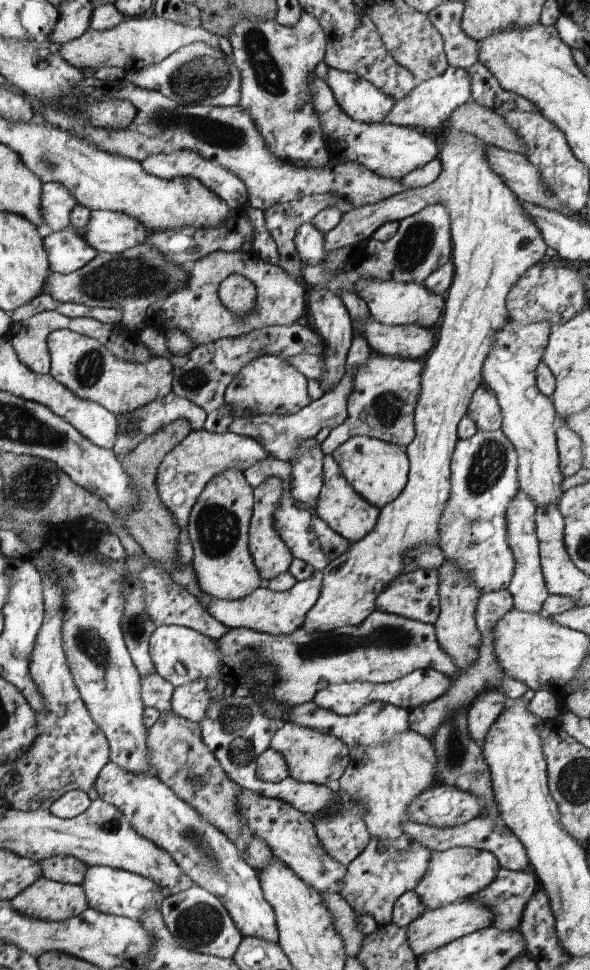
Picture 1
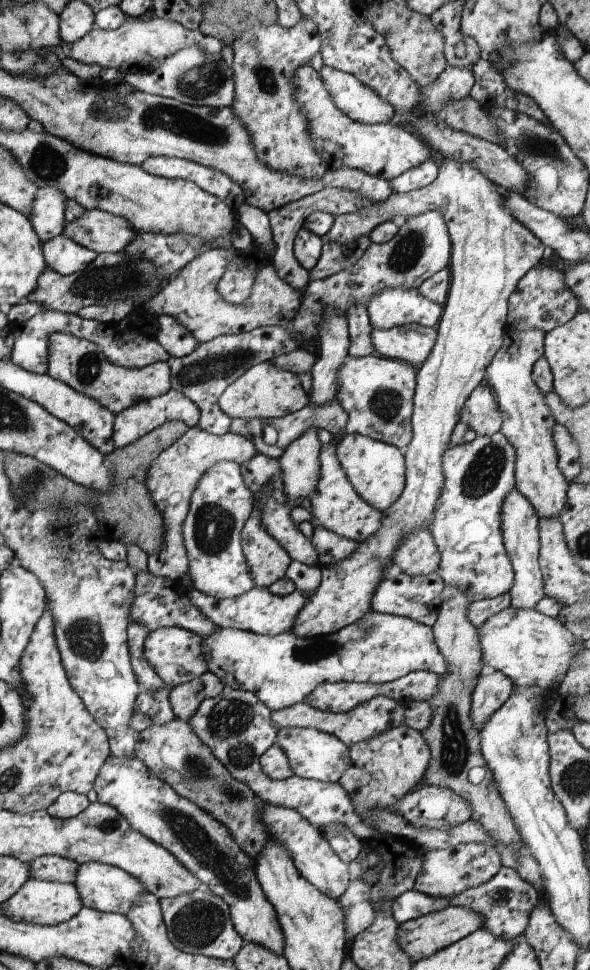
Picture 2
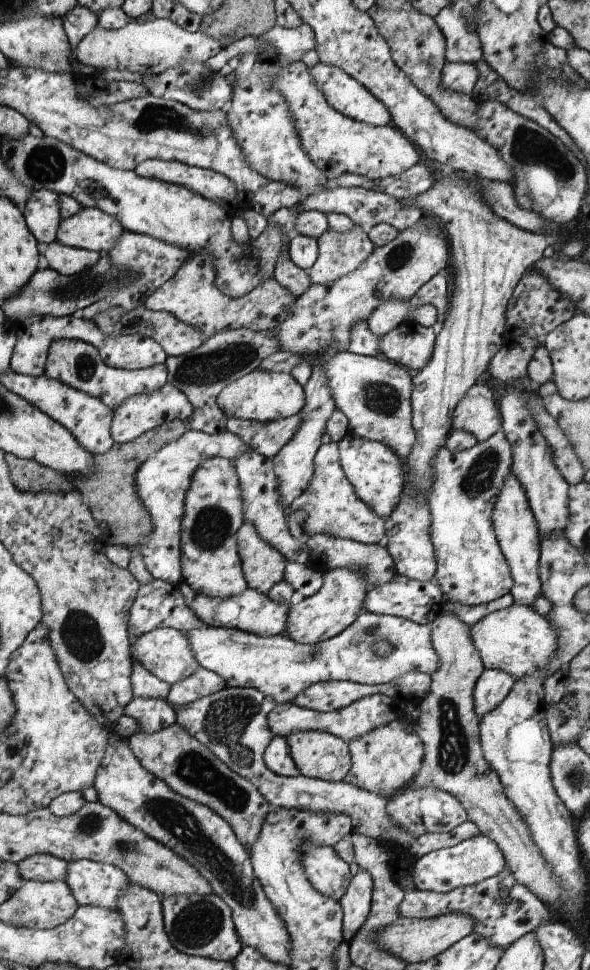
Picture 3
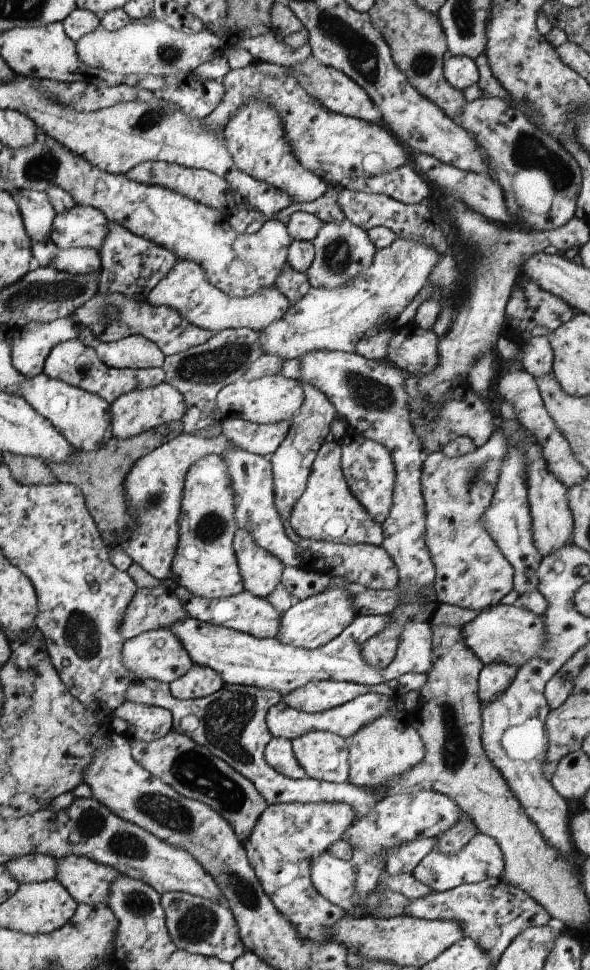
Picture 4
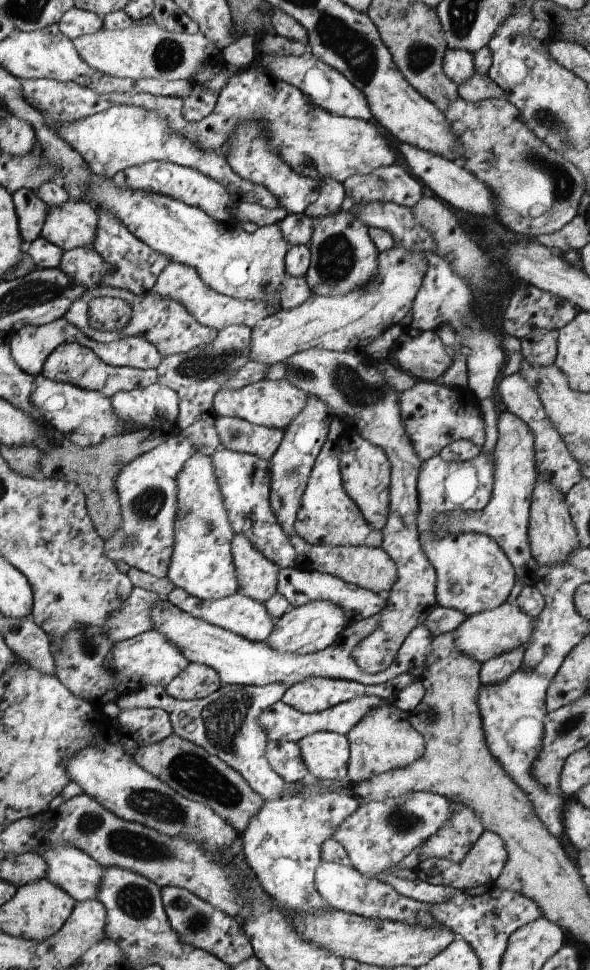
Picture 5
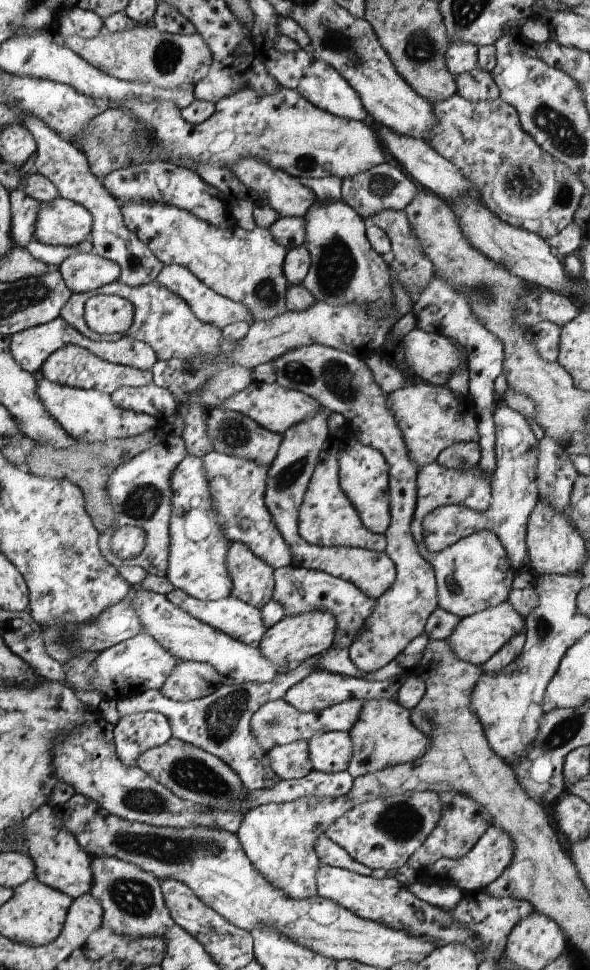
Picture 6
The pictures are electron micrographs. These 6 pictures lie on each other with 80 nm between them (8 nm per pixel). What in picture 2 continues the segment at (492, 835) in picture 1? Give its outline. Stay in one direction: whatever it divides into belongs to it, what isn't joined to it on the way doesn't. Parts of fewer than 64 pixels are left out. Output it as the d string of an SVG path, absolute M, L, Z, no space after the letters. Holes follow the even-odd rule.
M225 686L224 690L214 698L207 698L200 703L194 716L188 724L193 728L196 736L214 753L214 756L227 768L227 771L239 781L245 782L256 796L266 804L276 807L286 807L298 811L316 828L329 824L341 823L348 827L357 837L370 839L378 832L388 834L394 838L404 840L423 854L437 851L459 844L481 842L496 846L504 867L515 870L517 867L517 851L507 845L502 845L493 839L486 829L471 818L465 823L453 826L450 830L416 828L408 824L400 815L391 813L388 809L374 811L363 819L355 809L351 796L342 788L340 783L329 783L316 779L305 779L292 776L287 779L274 780L261 767L260 756L277 740L277 730L271 721L271 709L262 702L255 692L241 688Z

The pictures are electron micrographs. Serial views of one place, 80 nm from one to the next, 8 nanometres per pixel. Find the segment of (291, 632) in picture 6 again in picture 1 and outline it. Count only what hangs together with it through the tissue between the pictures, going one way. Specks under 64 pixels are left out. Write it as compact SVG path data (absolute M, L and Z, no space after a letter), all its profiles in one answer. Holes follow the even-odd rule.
M444 129L440 138L441 171L438 178L428 186L404 189L402 192L378 201L374 204L362 205L358 208L334 193L317 194L300 197L287 203L278 203L264 211L268 232L272 235L279 254L278 266L286 275L293 279L301 276L303 262L295 247L297 230L304 223L310 223L317 212L334 207L344 215L338 224L329 230L325 238L325 250L330 252L342 247L362 244L372 233L383 224L390 221L401 221L410 215L415 215L430 205L441 204L447 208L451 222L452 254L454 278L447 290L442 315L435 329L436 341L433 349L424 358L421 372L421 387L415 402L413 423L415 428L414 440L405 448L409 458L408 480L400 496L390 504L381 508L376 526L362 540L351 545L334 560L331 560L323 572L323 581L318 600L308 609L301 626L308 634L333 631L334 629L359 625L375 609L378 593L398 575L405 572L405 552L409 548L422 543L432 543L437 546L438 523L450 492L450 463L453 450L458 442L457 426L467 414L474 391L481 385L483 364L488 358L495 343L495 335L509 319L507 311L507 296L516 281L537 262L544 258L547 248L542 238L541 230L524 212L521 201L504 184L497 173L492 172L487 161L487 148L483 140L477 136Z

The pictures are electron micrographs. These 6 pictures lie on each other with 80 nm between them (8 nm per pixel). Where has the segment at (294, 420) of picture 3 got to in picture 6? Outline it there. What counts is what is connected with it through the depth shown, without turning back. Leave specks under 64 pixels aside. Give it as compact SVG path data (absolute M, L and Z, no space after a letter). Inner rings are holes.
M222 407L210 409L205 423L214 451L254 461L266 469L272 464L283 439L283 435L270 432L268 429L261 427L249 416Z

